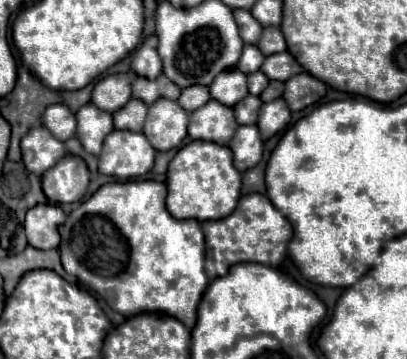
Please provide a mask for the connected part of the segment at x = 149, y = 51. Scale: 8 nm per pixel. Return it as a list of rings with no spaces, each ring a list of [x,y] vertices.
[[[150,35],[134,51],[132,69],[136,71],[136,75],[146,77],[146,79],[156,79],[162,73],[162,61],[160,61],[160,55],[158,55],[156,47],[158,47],[158,37]]]

